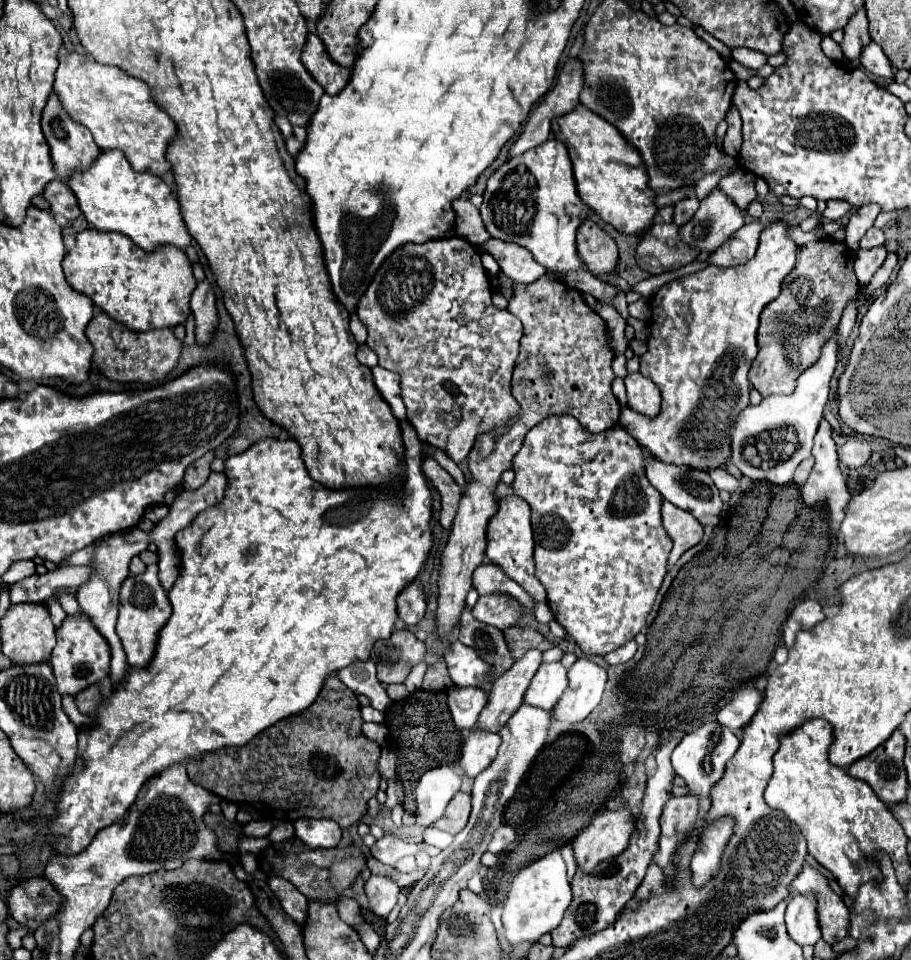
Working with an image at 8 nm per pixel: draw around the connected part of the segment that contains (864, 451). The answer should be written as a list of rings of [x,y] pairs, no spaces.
[[[849,439],[839,447],[839,459],[847,467],[863,467],[871,459],[871,453],[873,453],[871,445],[857,439]]]

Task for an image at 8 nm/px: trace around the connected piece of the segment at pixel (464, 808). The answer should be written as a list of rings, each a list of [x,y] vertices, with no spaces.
[[[457,793],[457,797],[453,797],[453,801],[447,805],[445,815],[441,819],[437,819],[433,823],[433,827],[441,829],[441,831],[447,831],[451,835],[457,835],[467,825],[469,811],[471,811],[471,803],[469,801],[471,801],[469,795]]]

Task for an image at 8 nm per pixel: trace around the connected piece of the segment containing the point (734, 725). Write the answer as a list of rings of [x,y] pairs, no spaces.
[[[753,687],[739,689],[733,695],[733,699],[717,713],[717,721],[731,731],[739,731],[757,713],[761,699],[763,695],[759,689],[753,689]]]

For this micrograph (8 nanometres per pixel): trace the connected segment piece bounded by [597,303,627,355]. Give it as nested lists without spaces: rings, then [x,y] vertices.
[[[597,303],[597,313],[609,325],[609,341],[613,345],[615,355],[621,355],[627,349],[627,341],[625,341],[625,335],[623,335],[623,329],[627,325],[625,319],[615,311],[615,307],[607,307],[607,305],[601,305],[601,303]]]

